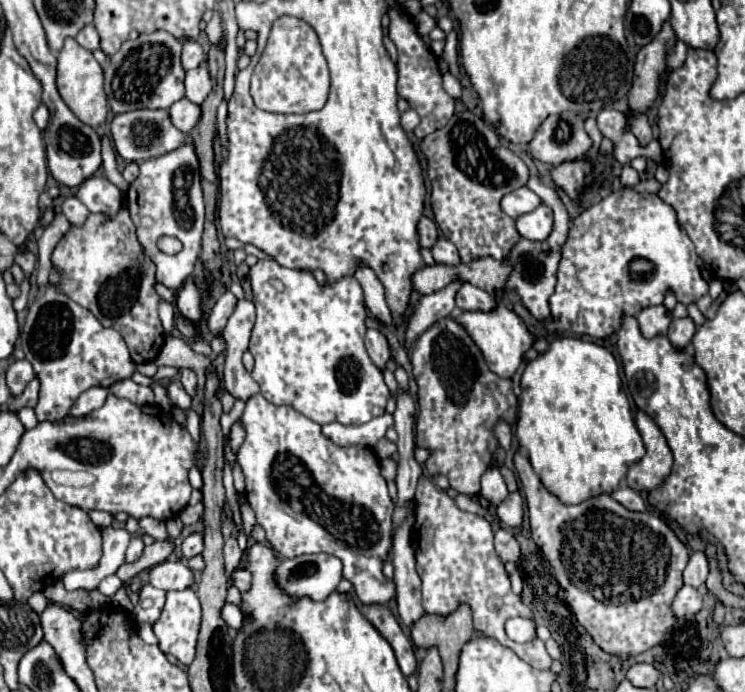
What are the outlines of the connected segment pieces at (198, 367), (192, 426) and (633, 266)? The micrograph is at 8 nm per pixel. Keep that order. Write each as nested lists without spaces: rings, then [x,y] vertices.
[[[166,337],[164,347],[162,347],[162,351],[160,351],[160,355],[156,357],[154,363],[156,365],[172,365],[172,367],[188,367],[188,369],[196,371],[196,375],[198,375],[197,389],[203,390],[206,382],[206,375],[204,373],[212,365],[214,357],[224,349],[224,339],[222,337],[216,337],[212,341],[212,349],[214,349],[214,355],[212,357],[198,355],[182,339]]]
[[[186,409],[186,429],[196,441],[200,441],[200,415],[194,409]]]
[[[618,189],[618,191],[612,191],[610,195],[606,195],[600,203],[592,205],[590,209],[586,209],[584,213],[580,213],[572,223],[570,223],[570,235],[568,235],[568,241],[564,243],[562,247],[562,261],[560,261],[560,267],[558,267],[558,283],[556,283],[556,291],[554,295],[550,297],[550,319],[544,319],[542,325],[550,331],[550,333],[556,333],[556,335],[590,335],[590,337],[608,337],[612,335],[618,327],[620,327],[620,319],[622,315],[638,315],[640,309],[644,307],[650,307],[650,305],[660,305],[664,301],[664,295],[666,291],[674,291],[676,293],[676,299],[684,305],[692,303],[692,301],[698,301],[702,295],[706,295],[709,291],[708,282],[704,281],[701,276],[701,271],[698,265],[696,265],[696,251],[694,251],[694,243],[690,241],[690,237],[686,235],[686,231],[680,227],[678,223],[678,217],[674,215],[674,209],[670,205],[666,205],[658,195],[652,195],[652,193],[638,193],[634,189]]]

